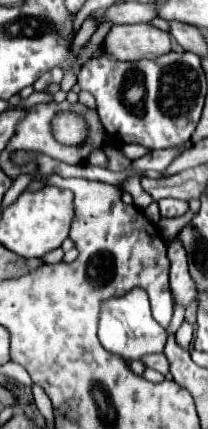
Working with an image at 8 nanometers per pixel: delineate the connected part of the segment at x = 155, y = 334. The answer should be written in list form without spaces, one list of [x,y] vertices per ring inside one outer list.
[[[134,288],[124,296],[114,296],[102,302],[98,320],[98,338],[108,352],[124,360],[140,360],[144,354],[154,354],[164,350],[166,330],[158,322],[154,322],[146,290]]]

